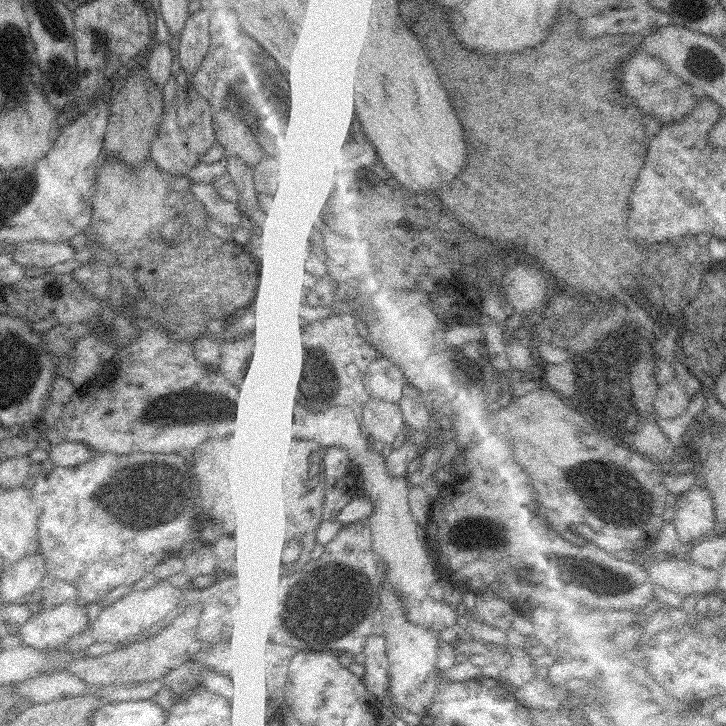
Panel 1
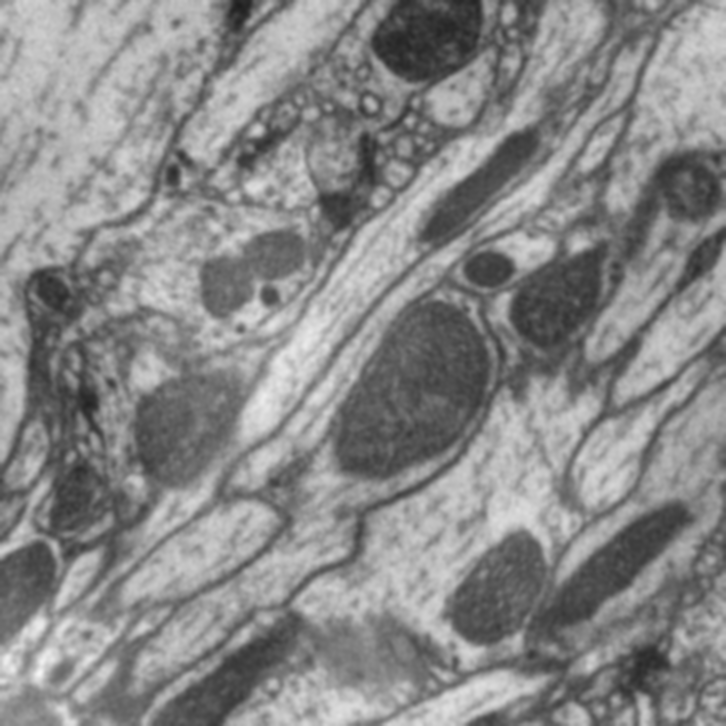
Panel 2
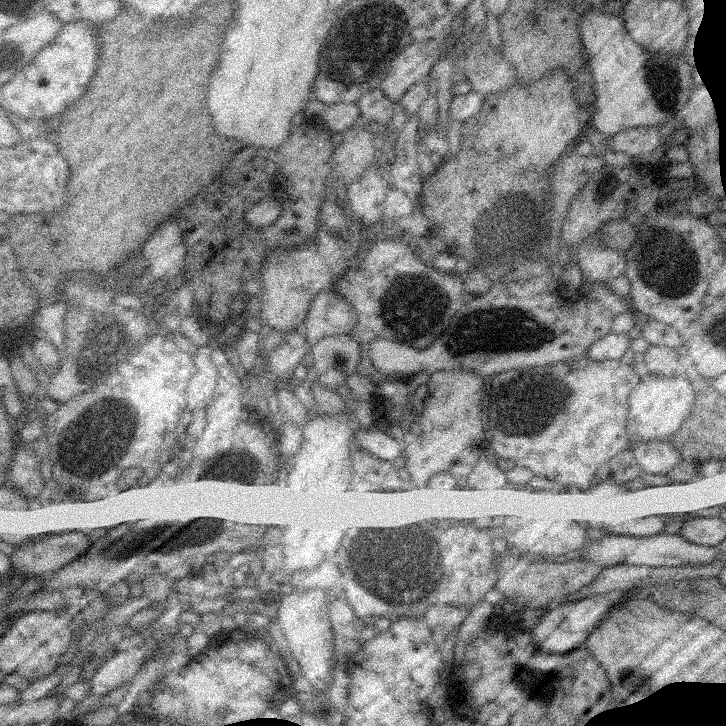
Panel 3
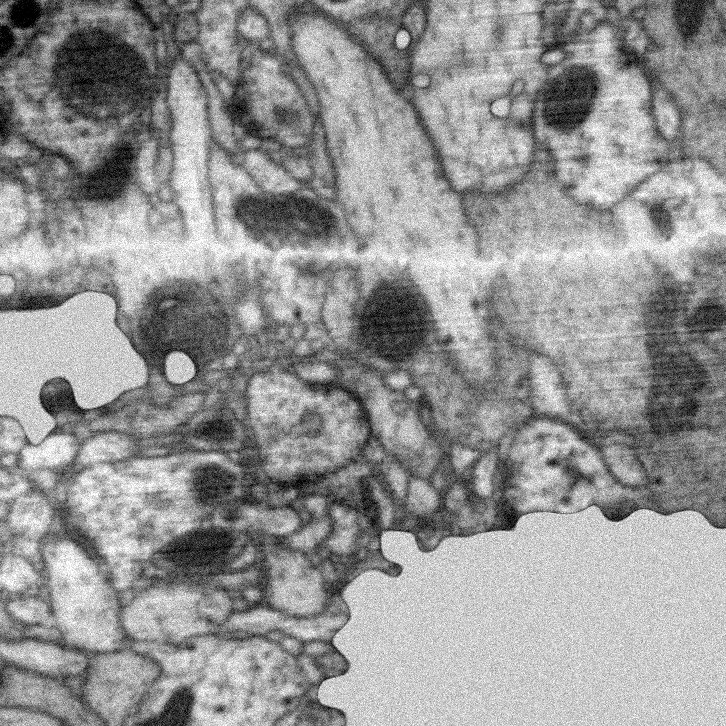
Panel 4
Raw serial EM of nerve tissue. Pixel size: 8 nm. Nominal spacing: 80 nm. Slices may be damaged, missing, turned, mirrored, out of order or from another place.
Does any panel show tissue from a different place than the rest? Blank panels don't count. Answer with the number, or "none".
2

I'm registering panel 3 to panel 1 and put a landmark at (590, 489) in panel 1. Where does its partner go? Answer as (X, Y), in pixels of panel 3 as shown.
(121, 428)

